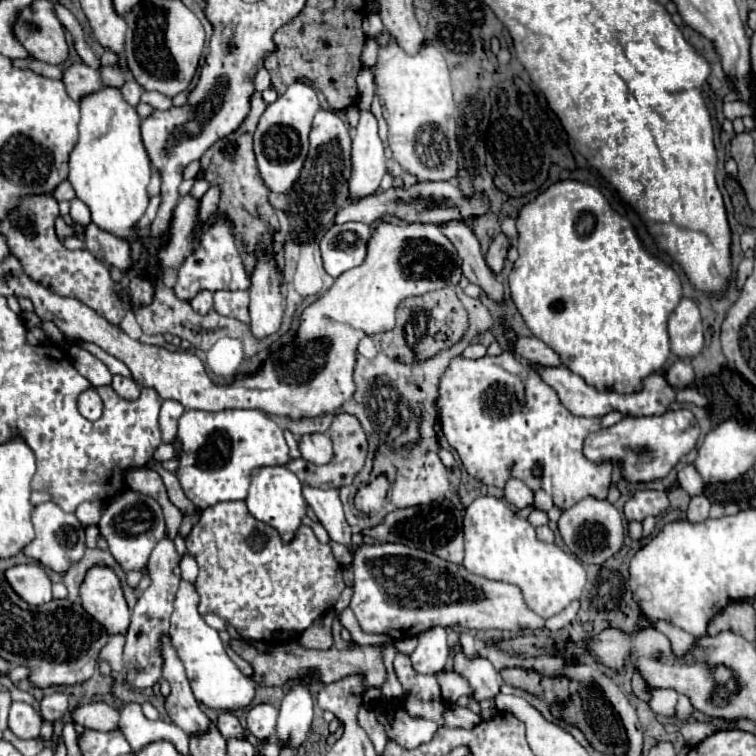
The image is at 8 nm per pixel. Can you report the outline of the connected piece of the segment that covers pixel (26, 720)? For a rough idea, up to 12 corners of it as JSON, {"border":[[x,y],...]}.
{"border":[[12,702],[8,728],[28,740],[40,736],[40,716],[30,704]]}

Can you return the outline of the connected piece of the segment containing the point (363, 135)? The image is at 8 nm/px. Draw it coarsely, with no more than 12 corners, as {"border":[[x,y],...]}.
{"border":[[372,112],[352,132],[350,200],[374,194],[386,154]]}

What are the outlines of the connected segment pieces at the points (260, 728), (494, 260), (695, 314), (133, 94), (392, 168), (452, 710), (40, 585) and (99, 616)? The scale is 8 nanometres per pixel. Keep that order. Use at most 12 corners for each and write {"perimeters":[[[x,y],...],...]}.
{"perimeters":[[[270,704],[254,706],[248,730],[256,738],[272,738],[278,710]],[[496,236],[486,252],[486,264],[494,274],[504,268],[508,240]],[[682,298],[670,314],[670,348],[690,360],[704,346],[698,306]],[[136,80],[120,88],[130,106],[138,106],[142,88]],[[388,160],[388,172],[396,188],[410,188],[416,178],[404,172],[394,160]],[[452,704],[446,712],[450,728],[474,728],[480,716]],[[40,564],[4,572],[12,590],[28,604],[52,600],[52,584]],[[94,566],[82,608],[108,634],[126,634],[130,610],[112,568]]]}

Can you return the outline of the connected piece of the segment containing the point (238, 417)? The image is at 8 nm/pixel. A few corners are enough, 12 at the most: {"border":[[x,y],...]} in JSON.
{"border":[[186,410],[178,480],[202,510],[290,460],[260,410]]}

